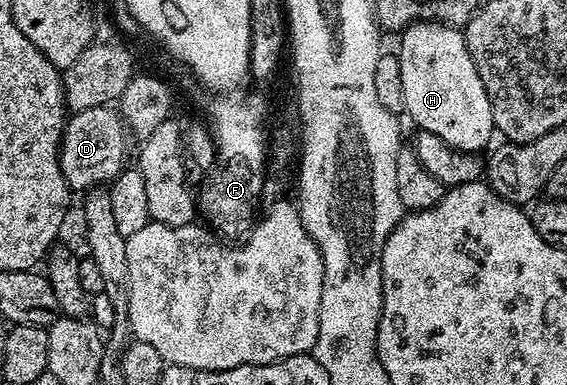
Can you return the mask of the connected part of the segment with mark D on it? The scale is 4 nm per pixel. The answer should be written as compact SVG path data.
M109 107L89 108L73 113L62 130L62 146L58 149L60 170L71 193L82 194L87 190L112 182L127 167L126 136L128 129L121 115Z

